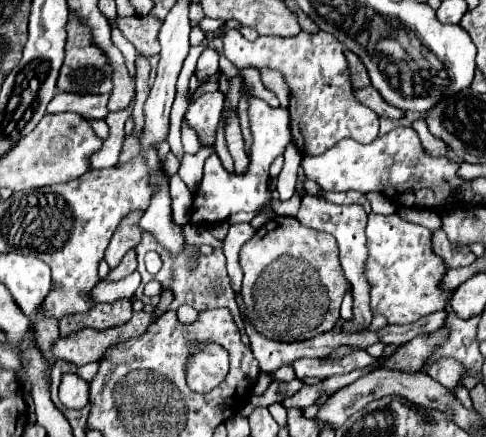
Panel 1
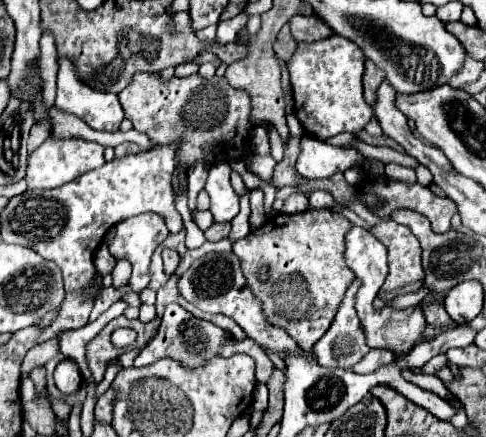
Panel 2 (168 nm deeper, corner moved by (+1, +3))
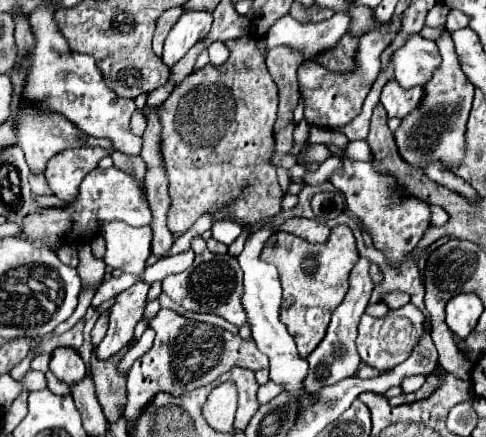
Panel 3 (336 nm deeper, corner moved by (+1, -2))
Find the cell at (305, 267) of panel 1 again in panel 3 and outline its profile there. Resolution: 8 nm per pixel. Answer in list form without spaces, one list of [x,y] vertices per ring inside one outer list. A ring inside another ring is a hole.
[[[338,225],[332,229],[330,237],[322,245],[308,243],[296,235],[290,233],[274,233],[270,241],[266,243],[266,249],[262,251],[262,261],[276,265],[284,289],[284,301],[280,309],[282,323],[288,327],[290,335],[296,339],[298,353],[306,359],[322,341],[326,327],[330,323],[330,317],[334,309],[342,303],[348,291],[348,275],[350,269],[354,267],[354,261],[358,261],[358,251],[356,251],[356,241],[352,231],[346,225]],[[314,255],[320,263],[318,271],[314,275],[306,275],[302,271],[302,261],[306,257]]]

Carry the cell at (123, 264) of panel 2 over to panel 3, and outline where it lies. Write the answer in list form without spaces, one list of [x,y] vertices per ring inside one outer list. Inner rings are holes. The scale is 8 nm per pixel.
[[[104,311],[104,313],[98,317],[98,321],[96,321],[96,325],[94,325],[94,329],[92,329],[92,345],[98,345],[100,339],[106,335],[106,317],[110,317],[108,311]]]

